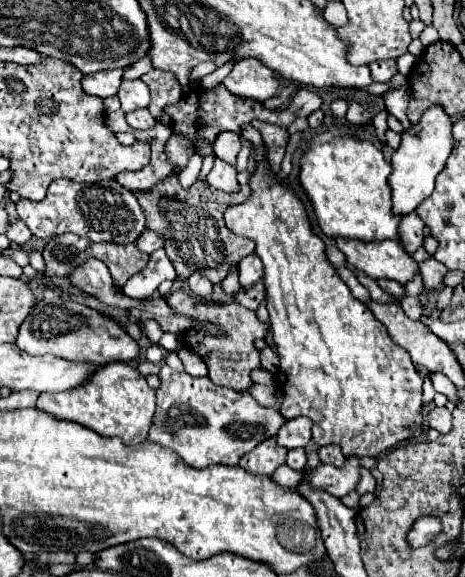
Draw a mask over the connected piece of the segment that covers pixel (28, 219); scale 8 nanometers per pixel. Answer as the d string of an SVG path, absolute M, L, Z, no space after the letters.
M68 178L54 180L48 186L48 194L44 200L18 200L16 202L18 218L26 222L30 232L36 238L54 238L66 232L86 236L92 242L114 242L114 244L130 244L146 228L146 218L136 196L130 190L124 190L116 180L104 180L94 184L80 184Z

